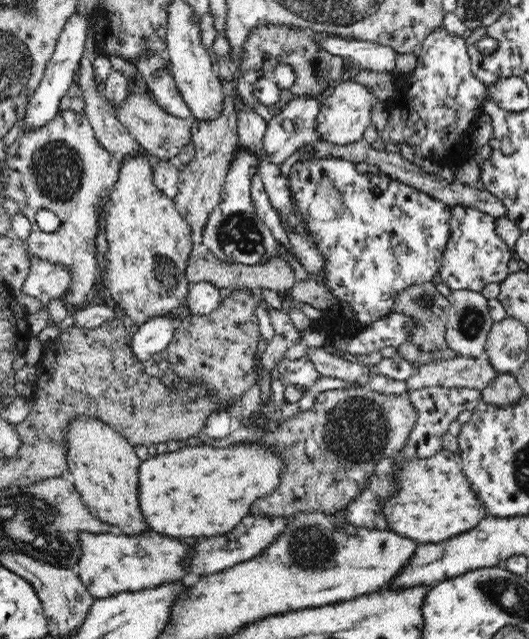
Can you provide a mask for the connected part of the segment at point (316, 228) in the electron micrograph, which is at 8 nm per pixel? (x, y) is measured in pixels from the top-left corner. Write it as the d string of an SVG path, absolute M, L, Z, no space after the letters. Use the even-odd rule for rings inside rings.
M310 157L298 161L287 176L294 201L314 233L312 240L325 256L324 271L329 276L326 286L336 294L339 303L349 302L357 313L356 320L348 322L338 309L332 310L332 314L324 315L314 327L326 331L328 335L366 329L374 321L390 314L389 308L396 293L420 282L434 280L442 266L443 252L451 233L451 205L381 172L360 174L355 163L340 157Z

